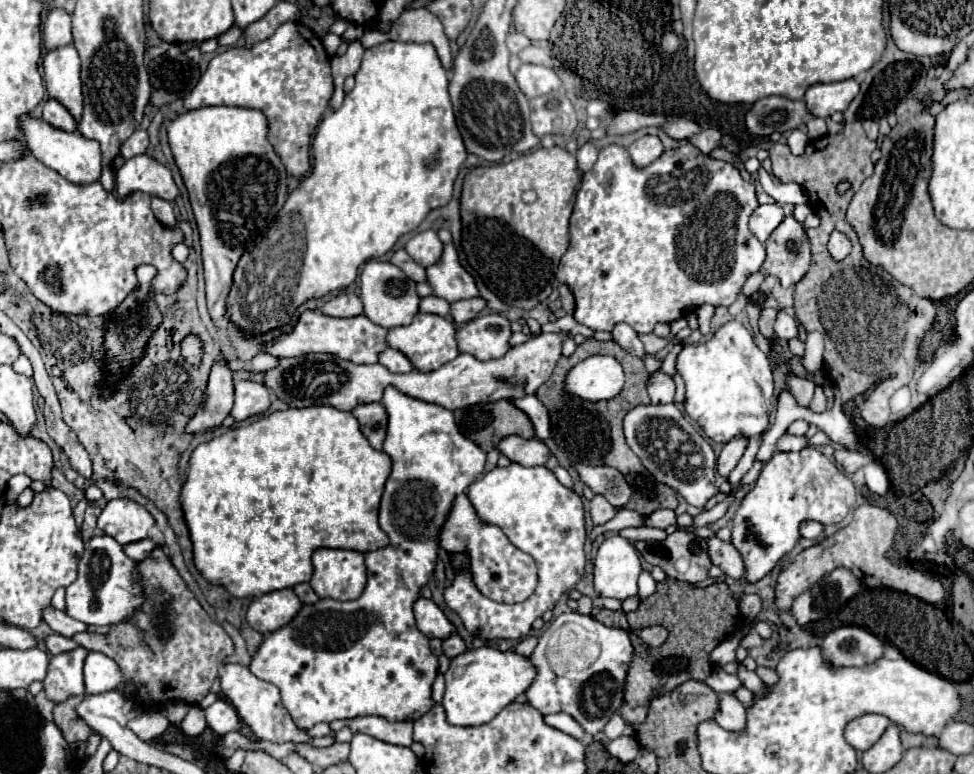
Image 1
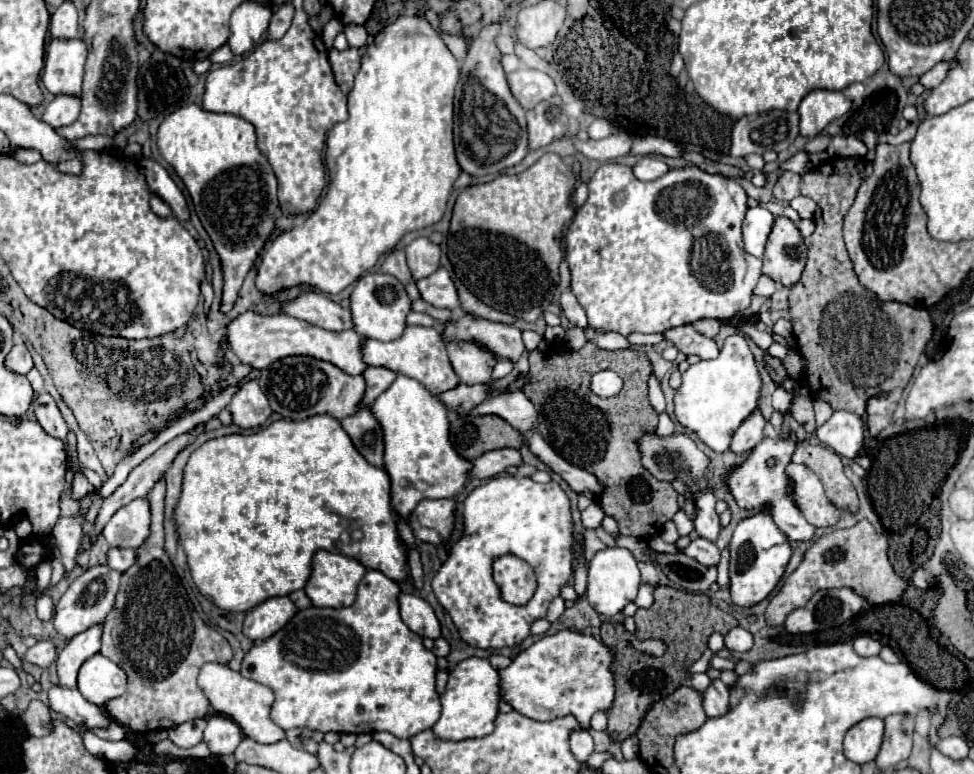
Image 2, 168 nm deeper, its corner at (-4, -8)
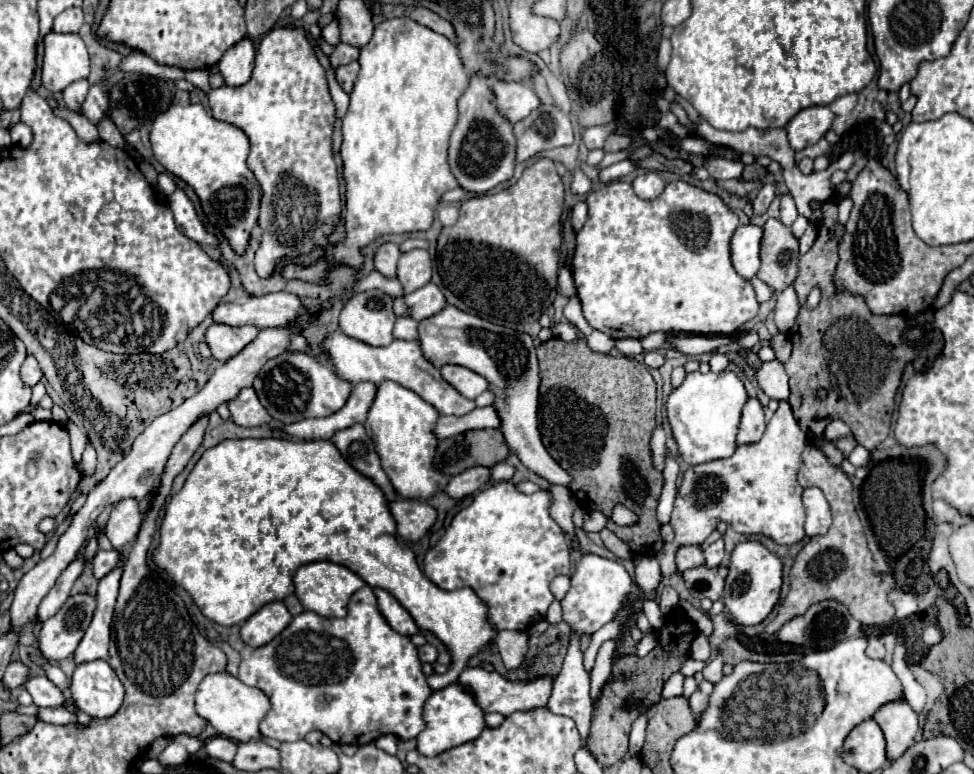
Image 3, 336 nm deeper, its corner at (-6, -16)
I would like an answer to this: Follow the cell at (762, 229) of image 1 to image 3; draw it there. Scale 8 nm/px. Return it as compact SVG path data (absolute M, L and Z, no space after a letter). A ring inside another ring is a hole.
M756 224L740 226L732 236L732 264L736 272L744 278L754 278L760 270L760 240L764 236L764 228Z

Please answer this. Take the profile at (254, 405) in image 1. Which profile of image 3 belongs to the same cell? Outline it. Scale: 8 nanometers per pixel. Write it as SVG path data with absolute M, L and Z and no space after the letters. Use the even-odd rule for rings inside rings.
M254 388L240 390L240 394L228 402L228 408L230 408L234 424L238 424L238 426L254 428L254 426L262 426L262 424L270 422L270 416L268 416L266 408L260 404Z

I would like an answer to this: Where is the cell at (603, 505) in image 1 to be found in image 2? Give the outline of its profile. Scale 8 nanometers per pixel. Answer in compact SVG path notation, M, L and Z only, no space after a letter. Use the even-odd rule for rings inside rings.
M592 502L592 504L582 512L582 524L584 524L584 528L600 528L602 518L604 518L604 510L600 508L598 502Z

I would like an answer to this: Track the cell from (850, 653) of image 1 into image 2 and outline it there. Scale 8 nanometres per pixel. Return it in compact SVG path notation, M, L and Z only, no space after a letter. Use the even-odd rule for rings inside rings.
M858 636L854 640L854 650L860 654L860 656L876 656L880 652L882 644L870 636Z

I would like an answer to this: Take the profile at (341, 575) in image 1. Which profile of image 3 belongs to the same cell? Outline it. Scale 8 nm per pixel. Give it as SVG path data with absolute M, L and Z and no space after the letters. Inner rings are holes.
M310 562L298 568L298 572L294 574L294 586L296 596L306 610L312 610L324 618L344 618L350 596L362 586L366 586L366 582L346 566L334 562Z

